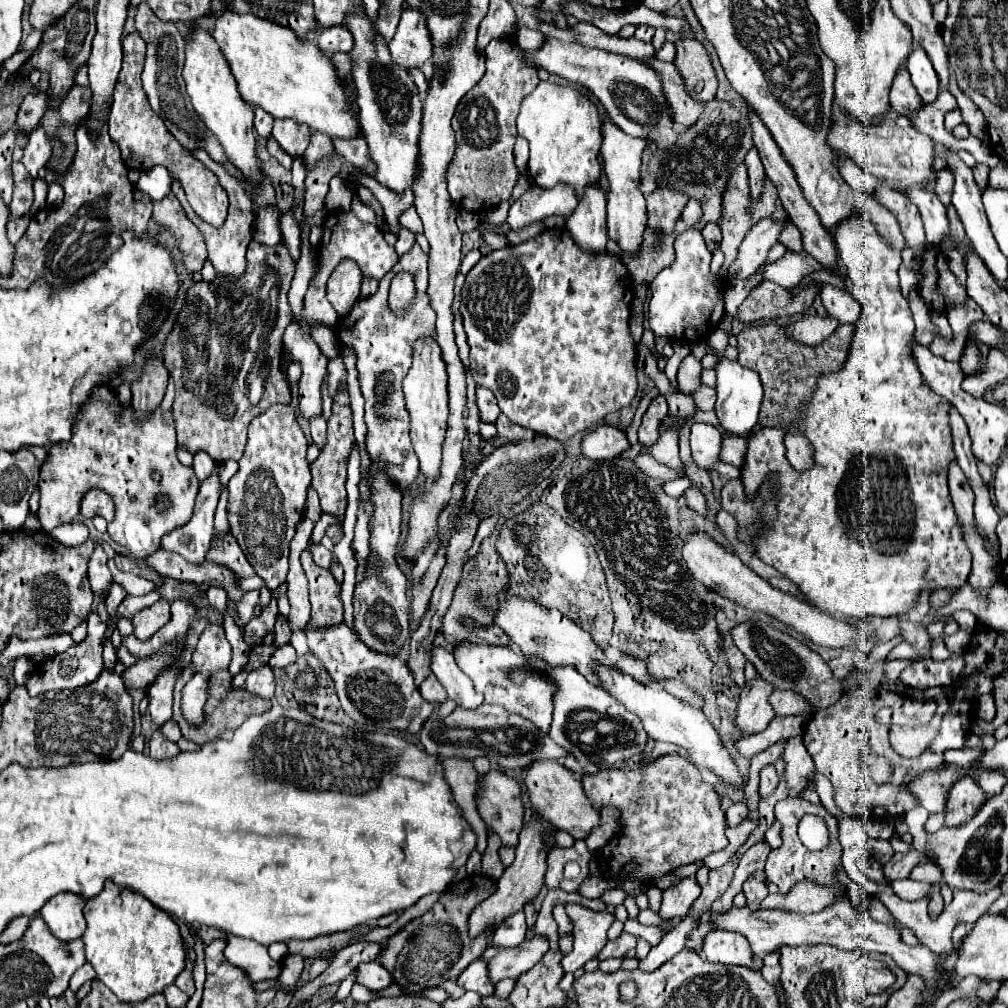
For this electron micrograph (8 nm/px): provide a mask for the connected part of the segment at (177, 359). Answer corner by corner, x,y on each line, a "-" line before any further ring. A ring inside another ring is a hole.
251,241
247,247
247,269
243,275
221,275
217,273
215,281
193,281
187,289
185,303
203,303
203,315
191,311
179,317
167,335
163,347
165,367
169,375
175,379
175,403
173,417
177,429
179,445
185,445
191,453
203,449
211,455
213,461
239,459
245,447
247,425
253,417
265,413
271,405
289,405
291,389
281,373
283,359
283,331
293,321
291,307
287,303
287,291
291,287
291,279
295,275
295,263
289,255
287,243
281,241
275,247
261,245
-
227,353
239,353
239,367
233,369
229,365
-
251,375
263,381
263,397
257,405
249,401
249,381

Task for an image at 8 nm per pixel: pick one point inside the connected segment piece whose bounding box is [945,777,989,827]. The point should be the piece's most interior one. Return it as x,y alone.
967,797

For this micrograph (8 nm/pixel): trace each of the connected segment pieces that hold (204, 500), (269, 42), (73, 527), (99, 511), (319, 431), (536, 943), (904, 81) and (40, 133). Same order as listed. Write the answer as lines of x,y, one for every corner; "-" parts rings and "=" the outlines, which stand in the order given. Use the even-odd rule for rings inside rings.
215,463
215,471
201,481
197,503
195,503
195,513
191,521
183,527
177,527
161,537
161,549
175,551
187,561
203,561
205,553
209,549
209,541
213,535
213,517
219,501
219,473
221,465
=
227,9
215,17
211,35
223,51
237,79
239,93
247,103
265,109
275,119
295,119
329,137
357,135
355,107
347,105
331,59
313,43
301,43
293,29
259,19
253,13
239,15
=
65,523
65,525
59,525
51,531
51,537
61,541
63,545
69,545
69,547
79,547
83,545
87,539
89,539
89,529
85,523
=
91,489
85,493
83,501
81,501
81,513
91,519
93,515
101,515
107,521
113,521
115,517
115,503
109,497
109,493
101,491
101,489
=
317,417
311,421
311,439
319,449
325,447
325,443
327,443
327,421
323,417
=
535,937
533,941
525,943
525,945
523,945
521,949
517,949
517,951
513,951
513,949
501,951
499,955
495,955
495,957
487,963
489,981
491,981
493,985
497,985
497,983
503,981
503,979
517,979
521,973
529,971
529,969
545,955
547,949
549,949
547,939
=
901,67
897,71
897,77
895,77
893,87
891,87
891,109
901,113
901,115
907,115
909,109
917,109
921,105
923,105
923,101
917,95
915,87
911,85
909,71
905,67
=
37,125
31,133
29,133
29,139
27,139
27,145
25,145
25,155
23,155
23,163
27,167
27,171
37,177
37,171
41,167
45,167
45,163
49,161
51,157
51,145
47,143
47,137
45,137
45,131
43,131
43,125

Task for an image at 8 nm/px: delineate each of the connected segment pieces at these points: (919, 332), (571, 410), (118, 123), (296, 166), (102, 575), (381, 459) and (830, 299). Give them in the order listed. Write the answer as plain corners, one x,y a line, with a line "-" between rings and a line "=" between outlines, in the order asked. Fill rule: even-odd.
915,287
909,293
909,307
911,307
911,313
913,313
913,321
915,321
915,335
913,337
915,337
917,343
929,347
931,341
935,339
935,335
937,335
937,325
933,323
931,313
927,313
929,310
925,307
925,303
919,297
=
547,229
541,237
535,237
521,245
511,245
499,251
491,251
479,259
479,263
467,273
465,285
461,289
461,317
467,333
467,341
471,347
469,361
471,361
471,375
477,385
483,385
493,391
497,397
501,413
505,413
513,423
533,429
539,435
547,435
559,441
567,441
577,431
587,431
599,425
599,421
625,405
629,405
637,393
637,379
635,379
635,343
629,333
629,317
631,317
631,301
633,301
633,281
629,279
629,271
625,263
609,253
589,255
581,251
575,241
571,239
567,229
=
129,33
123,39
123,69
119,73
119,81
117,81
117,89
119,89
119,103
113,103
111,113
109,113
109,135
115,143
119,143
121,153
123,153
123,161
127,163
127,167
137,169
137,171
149,171
155,165
165,165
169,169
169,173
183,185
185,193
187,193
187,201
191,203
193,211
207,223
221,227
225,223
227,217
227,193
225,189
221,189
217,177
201,163
193,157
193,153
183,147
165,127
165,123
161,121
161,117
157,117
157,113
153,113
149,101
147,101
147,93
143,91
141,85
141,69
143,69
143,61
145,61
145,41
141,39
141,35
=
293,157
293,167
291,167
291,173
293,173
293,185
295,185
295,197
303,197
303,181
307,177
307,169
303,165
303,157
=
95,545
95,553
91,555
89,561
89,581
95,595
103,595
111,587
111,571
107,567
107,555
99,545
=
415,245
403,257
399,257
397,265
381,279
381,287
377,289
377,293
371,297
359,297
353,305
353,311
341,317
341,335
337,335
339,347
353,349
357,357
357,373
359,373
361,393
365,399
365,423
367,423
365,447
371,459
371,465
367,469
369,487
377,473
385,473
401,493
407,493
409,485
419,475
419,461
413,453
413,445
409,439
409,411
405,407
403,379
413,363
413,343
417,339
435,337
437,315
431,309
429,299
425,297
427,277
429,277
427,263
429,263
429,255
419,245
-
399,271
409,271
411,275
415,275
415,287
417,287
415,305
405,315
395,315
387,305
389,283
=
823,283
821,299
823,299
823,307
829,311
829,315
835,317
841,325
857,323
861,319
861,305
851,293

